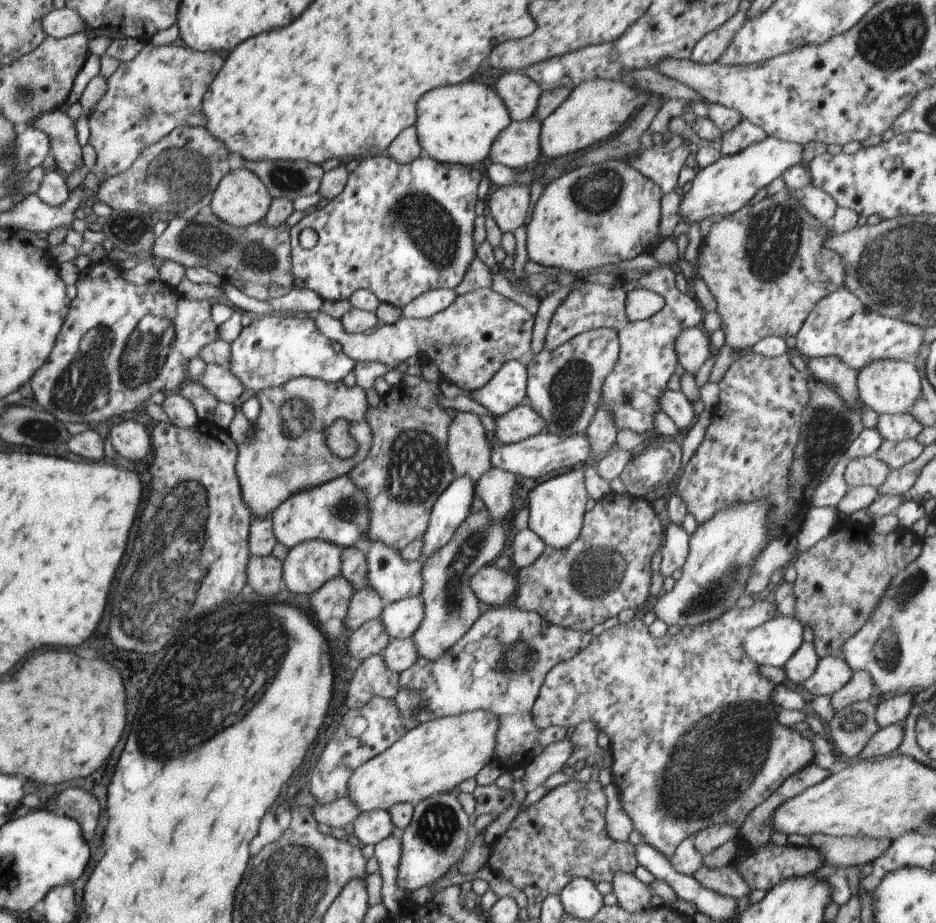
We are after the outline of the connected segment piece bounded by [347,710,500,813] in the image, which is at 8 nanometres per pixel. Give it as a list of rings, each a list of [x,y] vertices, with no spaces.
[[[486,710],[461,713],[420,723],[388,748],[356,768],[348,780],[350,800],[360,813],[372,810],[389,811],[400,803],[419,803],[438,793],[456,793],[461,782],[495,761],[498,716]]]

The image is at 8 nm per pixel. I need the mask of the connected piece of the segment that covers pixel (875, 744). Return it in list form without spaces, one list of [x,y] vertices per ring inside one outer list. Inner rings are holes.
[[[903,723],[893,724],[878,730],[862,749],[860,759],[876,758],[876,756],[894,755],[904,740]]]

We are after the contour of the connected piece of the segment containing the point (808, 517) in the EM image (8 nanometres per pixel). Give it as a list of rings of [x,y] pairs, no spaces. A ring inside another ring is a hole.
[[[837,506],[814,507],[804,512],[797,533],[797,549],[804,553],[832,533],[838,524]]]

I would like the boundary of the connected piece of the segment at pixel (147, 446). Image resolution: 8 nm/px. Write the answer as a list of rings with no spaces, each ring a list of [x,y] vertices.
[[[134,419],[124,420],[109,432],[114,450],[128,460],[148,461],[152,455],[151,436],[145,427]]]

